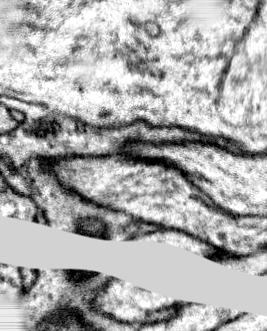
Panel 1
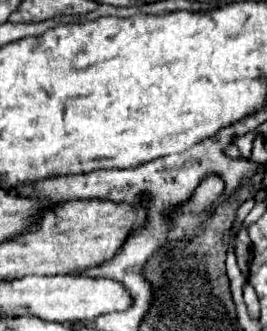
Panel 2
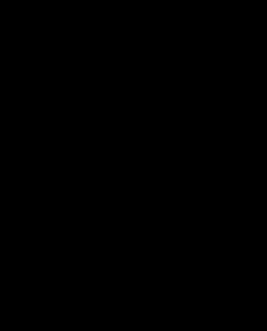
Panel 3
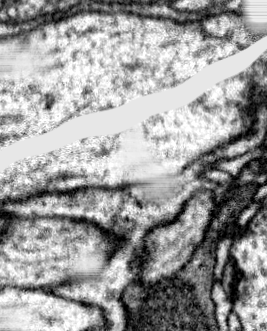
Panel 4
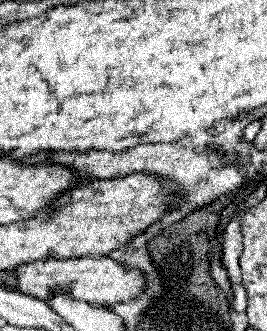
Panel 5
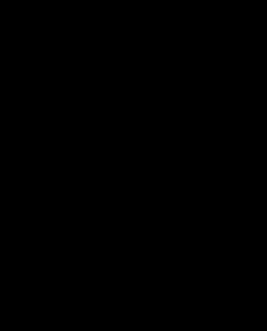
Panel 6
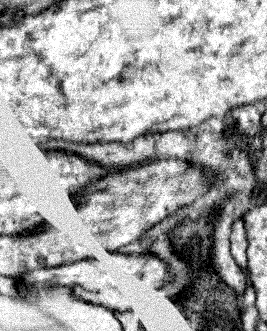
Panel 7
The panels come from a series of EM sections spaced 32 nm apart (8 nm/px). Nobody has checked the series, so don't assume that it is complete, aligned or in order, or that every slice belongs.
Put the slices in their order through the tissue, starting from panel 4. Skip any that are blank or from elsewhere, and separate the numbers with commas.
4, 2, 5, 7, 1

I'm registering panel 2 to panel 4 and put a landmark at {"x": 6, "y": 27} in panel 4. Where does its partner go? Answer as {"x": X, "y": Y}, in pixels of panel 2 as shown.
{"x": 21, "y": 31}

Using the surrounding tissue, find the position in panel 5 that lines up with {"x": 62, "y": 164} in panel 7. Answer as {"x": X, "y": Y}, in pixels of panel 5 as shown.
{"x": 52, "y": 172}

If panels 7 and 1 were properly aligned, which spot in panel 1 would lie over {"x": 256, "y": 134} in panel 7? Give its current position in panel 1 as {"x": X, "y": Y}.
{"x": 29, "y": 129}

